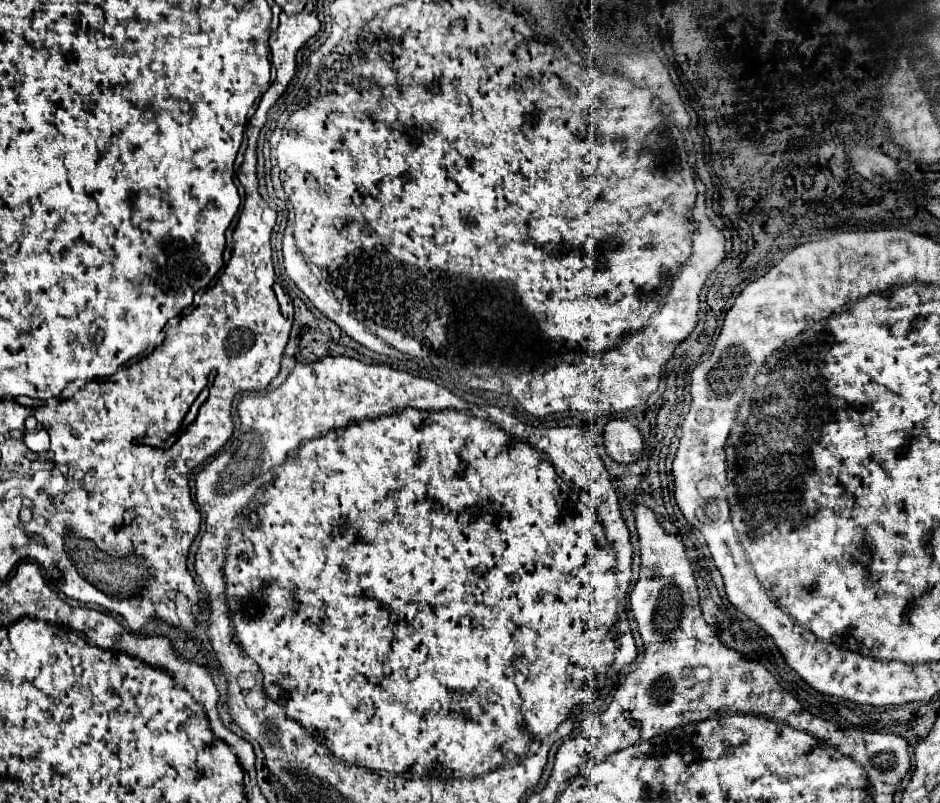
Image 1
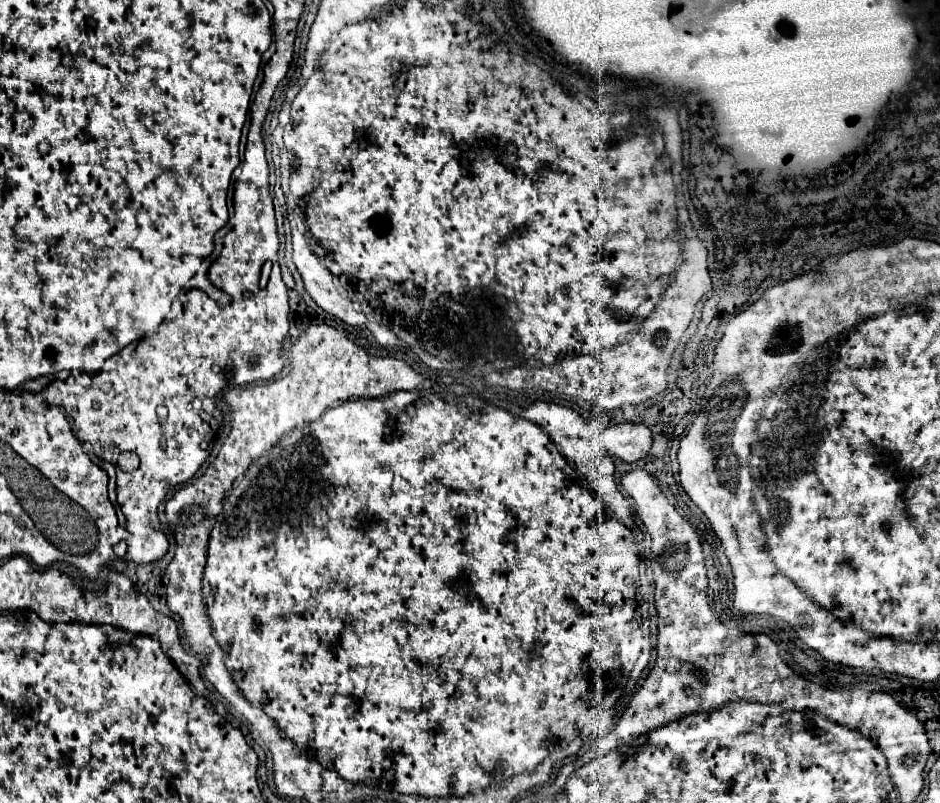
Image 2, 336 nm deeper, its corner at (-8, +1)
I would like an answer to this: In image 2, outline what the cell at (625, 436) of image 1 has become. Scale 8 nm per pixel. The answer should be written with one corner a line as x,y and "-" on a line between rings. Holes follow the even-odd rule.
620,423
602,433
602,443
610,455
634,463
648,455
652,447
652,431
642,423

